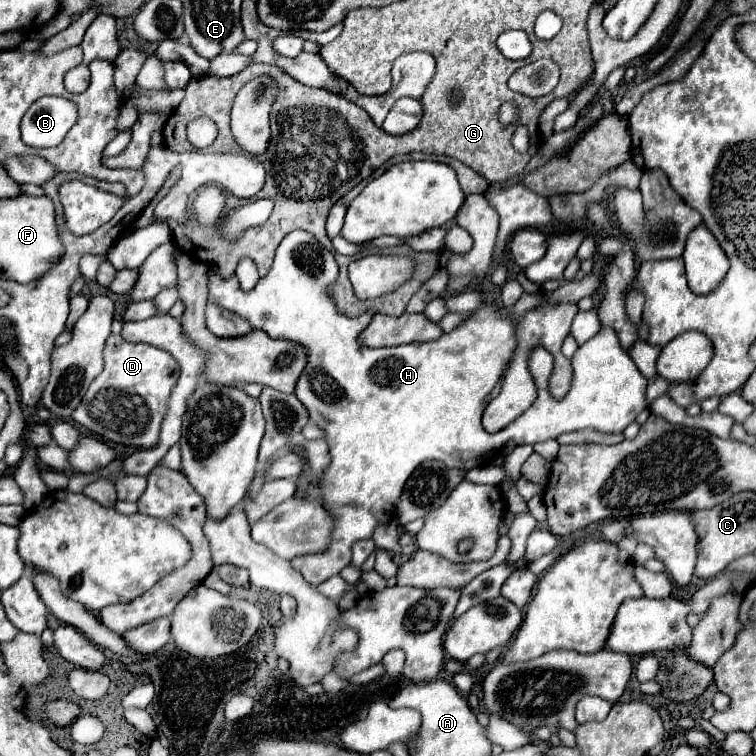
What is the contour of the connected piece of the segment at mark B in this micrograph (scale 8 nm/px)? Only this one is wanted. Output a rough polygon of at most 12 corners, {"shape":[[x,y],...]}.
{"shape":[[42,97],[24,113],[22,141],[56,147],[76,123],[76,105]]}

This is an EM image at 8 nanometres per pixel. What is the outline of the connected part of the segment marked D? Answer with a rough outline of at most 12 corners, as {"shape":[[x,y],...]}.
{"shape":[[110,335],[72,419],[102,439],[158,443],[178,361]]}

